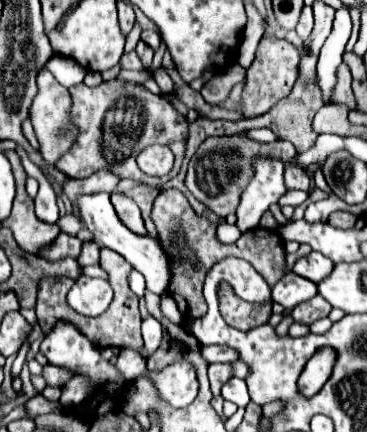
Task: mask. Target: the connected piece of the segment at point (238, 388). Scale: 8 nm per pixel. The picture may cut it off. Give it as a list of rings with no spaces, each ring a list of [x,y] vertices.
[[[232,377],[230,380],[227,380],[227,384],[223,384],[223,390],[221,390],[221,396],[241,408],[245,408],[249,404],[249,392],[247,392],[247,384],[245,380],[241,378]]]

